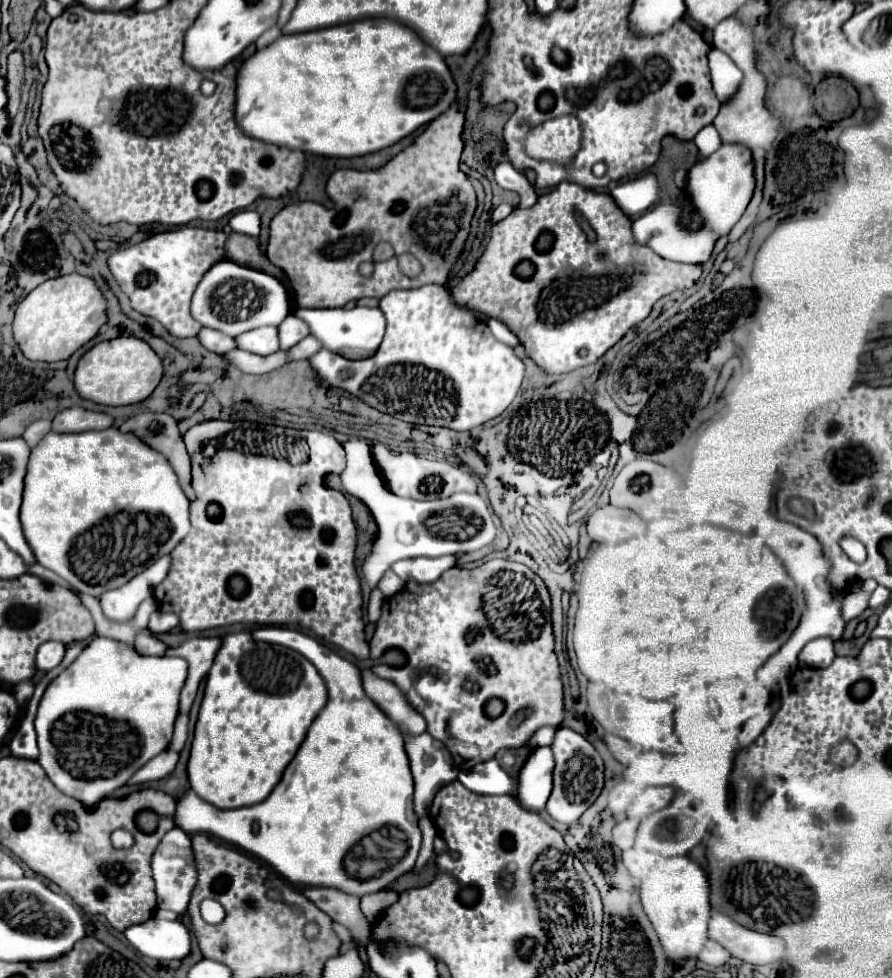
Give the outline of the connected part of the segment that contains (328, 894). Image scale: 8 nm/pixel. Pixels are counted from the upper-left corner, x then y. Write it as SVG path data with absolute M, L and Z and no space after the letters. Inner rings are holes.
M298 887L318 909L328 913L334 921L342 923L348 931L352 941L358 947L368 945L370 923L360 909L360 899L356 895L342 893L338 889L322 889L322 887Z

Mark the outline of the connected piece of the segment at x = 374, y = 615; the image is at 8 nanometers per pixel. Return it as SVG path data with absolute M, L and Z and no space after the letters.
M374 588L367 603L367 618L370 623L375 623L380 618L383 601L382 592L378 588Z

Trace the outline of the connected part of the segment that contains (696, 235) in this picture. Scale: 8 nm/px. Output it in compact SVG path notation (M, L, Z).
M662 203L648 209L638 219L632 221L632 235L638 243L648 245L658 255L664 255L664 259L678 261L678 263L694 263L694 265L708 261L716 243L716 235L706 227L698 231L684 231L678 221L680 221L680 209L674 203Z

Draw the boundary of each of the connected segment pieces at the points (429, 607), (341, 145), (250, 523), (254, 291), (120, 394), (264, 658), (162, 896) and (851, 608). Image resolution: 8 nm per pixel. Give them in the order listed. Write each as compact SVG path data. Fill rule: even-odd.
M492 559L474 569L452 567L442 573L438 581L428 585L406 583L400 593L386 599L382 619L376 623L376 633L370 645L370 659L376 661L372 673L398 685L414 709L426 719L428 733L448 747L454 761L460 755L464 765L470 761L488 761L502 747L516 749L526 745L540 727L556 727L564 713L548 589L536 573L520 565L520 589L526 581L526 611L522 611L524 623L520 627L522 635L520 641L498 637L482 613L482 589L498 571L500 563L496 565L496 559ZM392 649L400 651L396 665L388 663L388 653ZM492 697L504 701L504 711L495 719L484 713L484 705ZM464 705L470 708L470 727L474 735L478 735L472 743L456 741L446 733L448 711L462 709ZM524 707L530 707L532 713L512 727L512 717Z
M362 19L346 25L336 25L336 27L326 27L326 29L316 29L308 33L292 33L292 35L280 35L274 43L266 45L264 49L258 49L252 57L248 57L242 67L238 69L236 77L236 123L238 127L264 143L272 143L278 147L288 147L288 149L302 149L302 151L314 151L316 155L324 157L358 157L366 153L380 151L388 145L394 145L402 137L410 135L416 131L420 125L432 121L438 117L442 111L450 107L450 103L456 99L456 85L450 77L450 71L442 59L432 47L422 43L418 35L414 35L408 27L400 25L398 21L392 19Z
M204 421L188 429L184 435L184 443L192 461L192 489L196 499L190 501L190 523L192 533L170 553L170 569L166 579L156 585L154 599L158 601L164 613L174 613L180 619L180 627L188 633L204 631L212 627L232 625L232 623L254 623L254 625L300 625L310 629L320 639L338 645L352 653L356 659L368 659L368 643L364 635L364 617L362 617L362 593L360 581L354 571L354 547L356 547L356 527L352 521L352 511L346 497L324 485L324 477L328 473L340 473L344 463L344 449L338 441L330 441L330 437L318 437L318 431L298 431L298 429L284 429L276 425L260 425L252 421ZM216 503L220 513L216 517L208 515L208 507Z
M230 259L216 263L198 283L192 295L192 317L210 329L218 329L230 337L262 325L278 325L290 313L286 287L272 275L252 267L238 265Z
M116 337L88 349L74 371L74 387L82 399L100 405L132 405L146 399L162 377L162 361L148 343L136 337Z
M232 633L224 637L208 673L204 699L194 727L194 741L188 759L188 781L192 791L218 809L250 807L264 801L296 755L310 723L326 705L326 699L328 695L322 677L300 653L288 647L254 641L250 633Z
M178 827L168 831L158 845L154 857L152 857L152 871L154 871L154 881L156 881L156 897L158 897L158 907L174 911L182 915L188 907L190 893L197 882L197 869L195 866L192 850L191 837L180 831Z
M866 579L862 583L862 589L856 593L848 593L844 603L842 603L842 619L850 621L854 617L858 617L866 607L868 607L868 599L872 595L872 591L876 589L876 581L874 579Z

